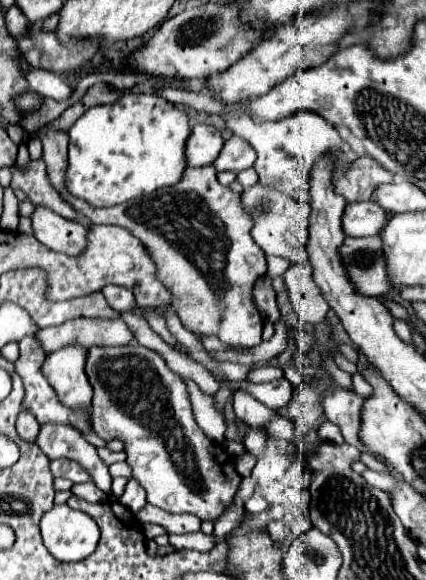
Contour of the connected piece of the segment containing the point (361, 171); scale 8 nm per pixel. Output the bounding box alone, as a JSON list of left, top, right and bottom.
[335,157,393,203]

